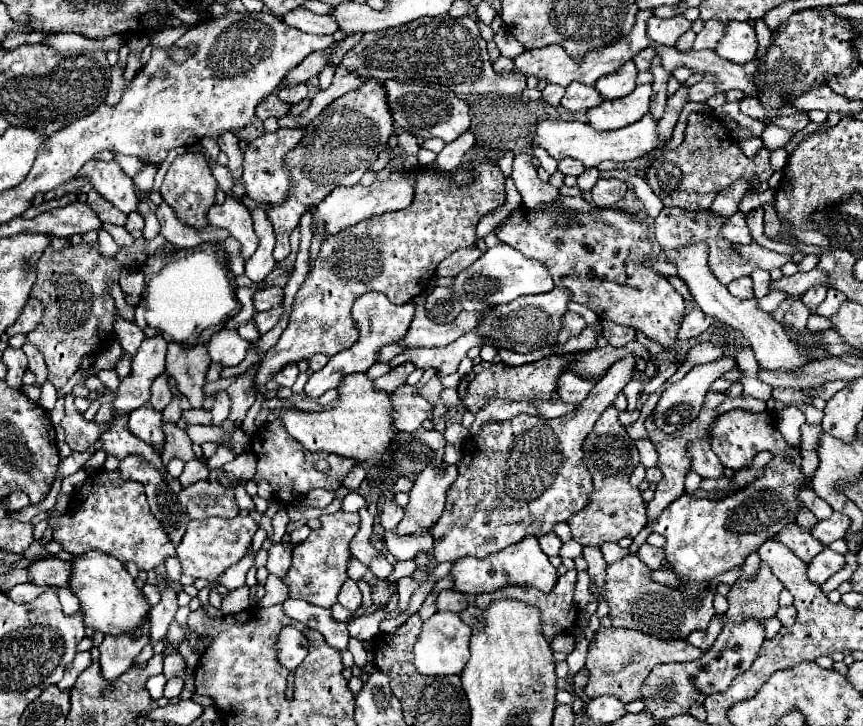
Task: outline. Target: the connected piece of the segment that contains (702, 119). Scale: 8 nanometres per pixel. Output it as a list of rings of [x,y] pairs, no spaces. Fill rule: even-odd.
[[[692,113],[682,145],[672,151],[664,151],[644,173],[644,179],[666,207],[700,211],[708,209],[712,199],[732,181],[744,179],[752,185],[752,181],[756,179],[768,181],[772,173],[774,169],[770,165],[770,151],[766,147],[762,147],[756,153],[756,157],[750,159],[742,153],[738,141],[730,133],[730,129],[722,123],[720,117],[712,117],[706,113]]]

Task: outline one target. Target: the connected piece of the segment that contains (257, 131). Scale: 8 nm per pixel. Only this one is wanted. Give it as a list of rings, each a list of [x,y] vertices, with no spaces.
[[[254,119],[254,123],[252,125],[248,125],[244,131],[234,131],[234,135],[236,137],[240,137],[242,141],[252,141],[252,139],[256,139],[256,137],[260,137],[264,133],[264,127],[262,127],[262,121],[260,119]]]

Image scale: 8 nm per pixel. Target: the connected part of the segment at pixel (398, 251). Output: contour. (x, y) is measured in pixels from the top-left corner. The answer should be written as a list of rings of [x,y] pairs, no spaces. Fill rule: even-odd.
[[[476,167],[476,183],[472,187],[452,187],[448,181],[424,173],[418,175],[416,199],[408,209],[364,219],[356,227],[338,233],[336,241],[328,239],[320,257],[310,261],[310,273],[294,297],[288,329],[258,367],[254,377],[256,387],[266,385],[286,363],[302,361],[316,353],[332,357],[350,349],[358,339],[350,309],[360,295],[382,291],[396,305],[412,301],[426,291],[444,257],[476,243],[478,221],[502,207],[504,201],[504,175],[500,167]]]

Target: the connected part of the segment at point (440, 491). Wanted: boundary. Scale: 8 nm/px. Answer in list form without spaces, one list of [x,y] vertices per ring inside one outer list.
[[[447,465],[446,475],[442,477],[438,475],[438,467],[424,469],[410,491],[410,501],[404,509],[404,519],[398,523],[394,533],[412,535],[420,531],[420,527],[432,527],[444,511],[446,491],[456,481],[456,477],[456,465]]]

